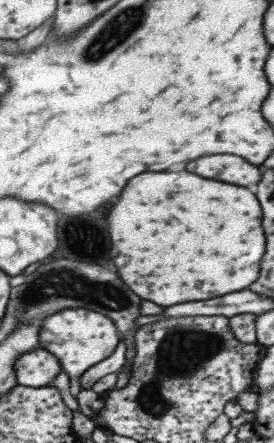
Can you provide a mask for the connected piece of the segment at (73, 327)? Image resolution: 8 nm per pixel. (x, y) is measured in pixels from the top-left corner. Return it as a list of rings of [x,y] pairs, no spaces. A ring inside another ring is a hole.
[[[62,310],[44,320],[44,328],[40,330],[42,348],[52,350],[52,354],[60,359],[62,370],[68,375],[69,394],[77,400],[77,396],[84,390],[80,384],[80,376],[98,365],[104,358],[110,357],[118,345],[116,328],[110,318],[96,314],[92,310]]]

